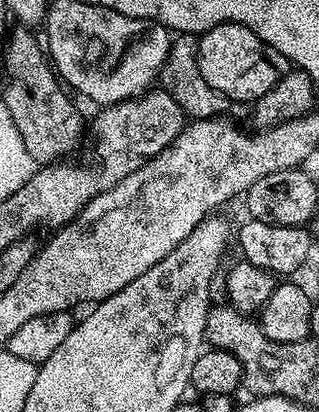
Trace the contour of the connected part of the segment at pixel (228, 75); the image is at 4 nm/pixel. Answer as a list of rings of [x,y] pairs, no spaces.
[[[218,24],[202,33],[199,36],[199,65],[201,78],[205,78],[205,82],[209,82],[213,90],[225,94],[231,102],[260,100],[293,68],[291,61],[285,58],[285,54],[281,54],[281,50],[273,50],[273,46],[257,38],[253,30],[240,24]]]

